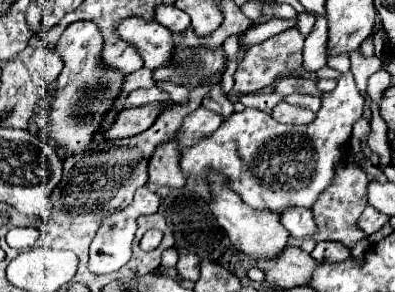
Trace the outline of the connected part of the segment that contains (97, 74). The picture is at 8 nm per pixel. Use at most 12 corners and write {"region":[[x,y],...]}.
{"region":[[72,23],[64,69],[36,123],[68,155],[90,147],[126,75],[102,63],[102,33]]}

